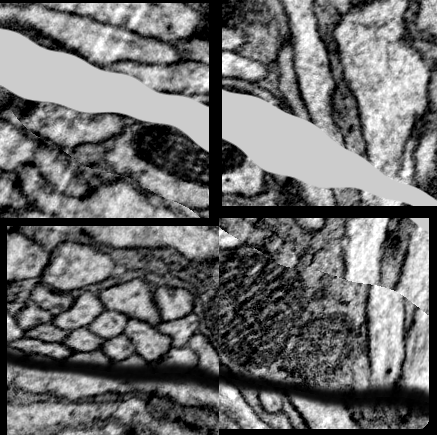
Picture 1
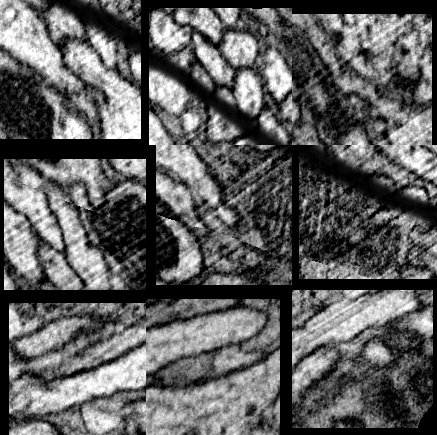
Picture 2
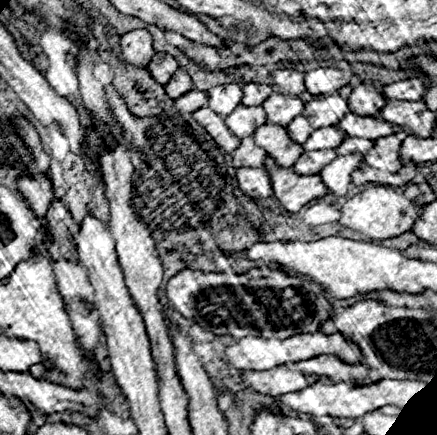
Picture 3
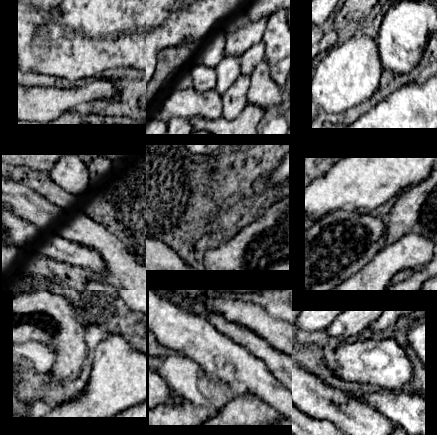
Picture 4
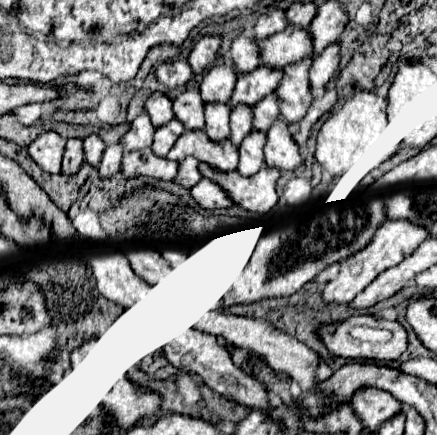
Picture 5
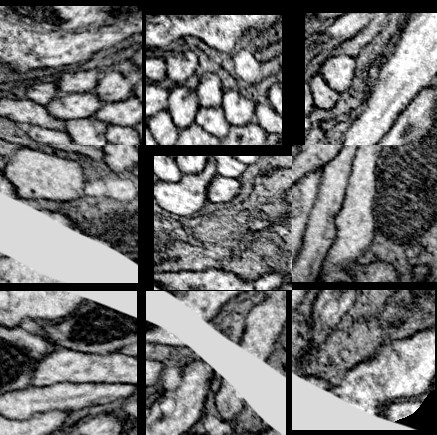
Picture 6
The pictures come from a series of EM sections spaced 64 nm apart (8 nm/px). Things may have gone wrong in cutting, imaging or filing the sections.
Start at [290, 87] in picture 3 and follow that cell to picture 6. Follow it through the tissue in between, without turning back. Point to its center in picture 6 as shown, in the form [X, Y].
[182, 66]

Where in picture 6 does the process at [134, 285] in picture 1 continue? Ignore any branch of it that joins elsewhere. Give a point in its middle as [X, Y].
[184, 198]

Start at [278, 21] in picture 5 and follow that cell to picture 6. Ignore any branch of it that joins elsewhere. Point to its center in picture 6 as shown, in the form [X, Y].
[73, 82]

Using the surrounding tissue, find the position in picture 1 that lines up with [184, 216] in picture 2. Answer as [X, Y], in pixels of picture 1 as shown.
[174, 179]

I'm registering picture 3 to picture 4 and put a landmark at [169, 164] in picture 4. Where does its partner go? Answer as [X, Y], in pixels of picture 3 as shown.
[207, 185]

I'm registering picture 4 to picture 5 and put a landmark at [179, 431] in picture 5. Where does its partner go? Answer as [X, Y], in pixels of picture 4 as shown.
[179, 418]

